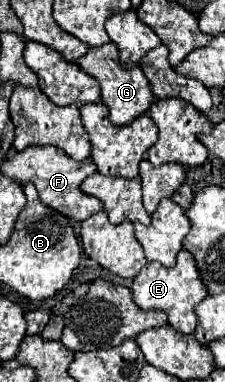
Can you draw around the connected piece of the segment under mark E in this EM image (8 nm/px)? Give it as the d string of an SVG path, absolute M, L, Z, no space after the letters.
M181 250L177 254L177 264L173 268L165 268L159 262L145 264L145 268L133 278L131 294L133 294L133 302L141 310L161 310L167 314L167 322L175 330L179 330L183 334L193 334L193 330L197 326L197 316L195 316L193 308L207 296L207 288L199 278L193 254Z

